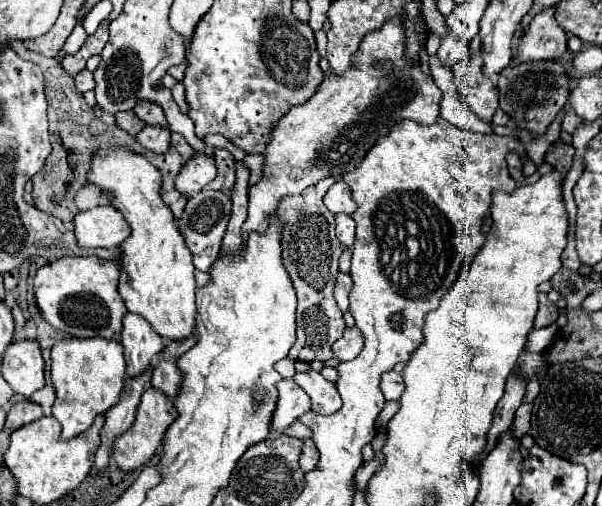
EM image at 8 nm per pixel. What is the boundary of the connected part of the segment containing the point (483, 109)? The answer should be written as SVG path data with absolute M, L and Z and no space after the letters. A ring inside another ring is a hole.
M481 53L473 55L467 75L461 79L457 89L465 107L481 121L491 123L491 117L497 109L497 89L493 81L481 73Z

